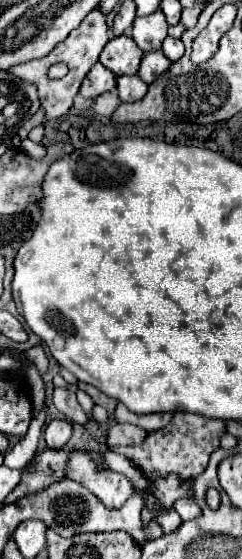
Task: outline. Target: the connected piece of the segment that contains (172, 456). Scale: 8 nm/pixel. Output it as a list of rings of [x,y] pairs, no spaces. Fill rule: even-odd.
[[[175,413],[171,423],[159,431],[153,431],[147,435],[147,439],[141,445],[135,447],[109,447],[111,451],[127,455],[139,469],[147,473],[177,473],[183,479],[195,479],[201,475],[207,467],[209,455],[219,447],[219,439],[225,433],[225,421],[221,419],[209,419],[209,417],[199,417],[195,413]],[[209,423],[209,427],[201,425]]]

